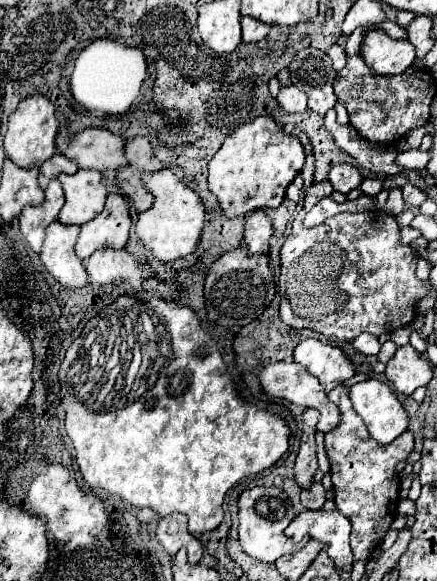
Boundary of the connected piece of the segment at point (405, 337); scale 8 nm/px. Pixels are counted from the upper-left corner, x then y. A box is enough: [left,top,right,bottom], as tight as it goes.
[391,326,412,346]

